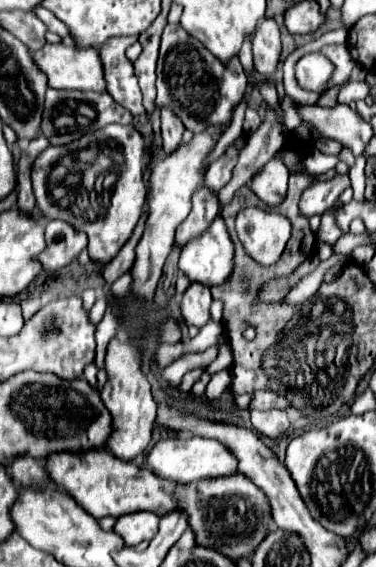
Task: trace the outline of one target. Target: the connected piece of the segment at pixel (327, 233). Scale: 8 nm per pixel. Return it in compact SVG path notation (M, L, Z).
M330 209L330 211L326 211L324 217L322 217L322 223L320 223L320 229L318 229L318 241L320 241L320 243L334 245L340 235L342 235L342 231L336 227L334 215L332 215L332 209Z

